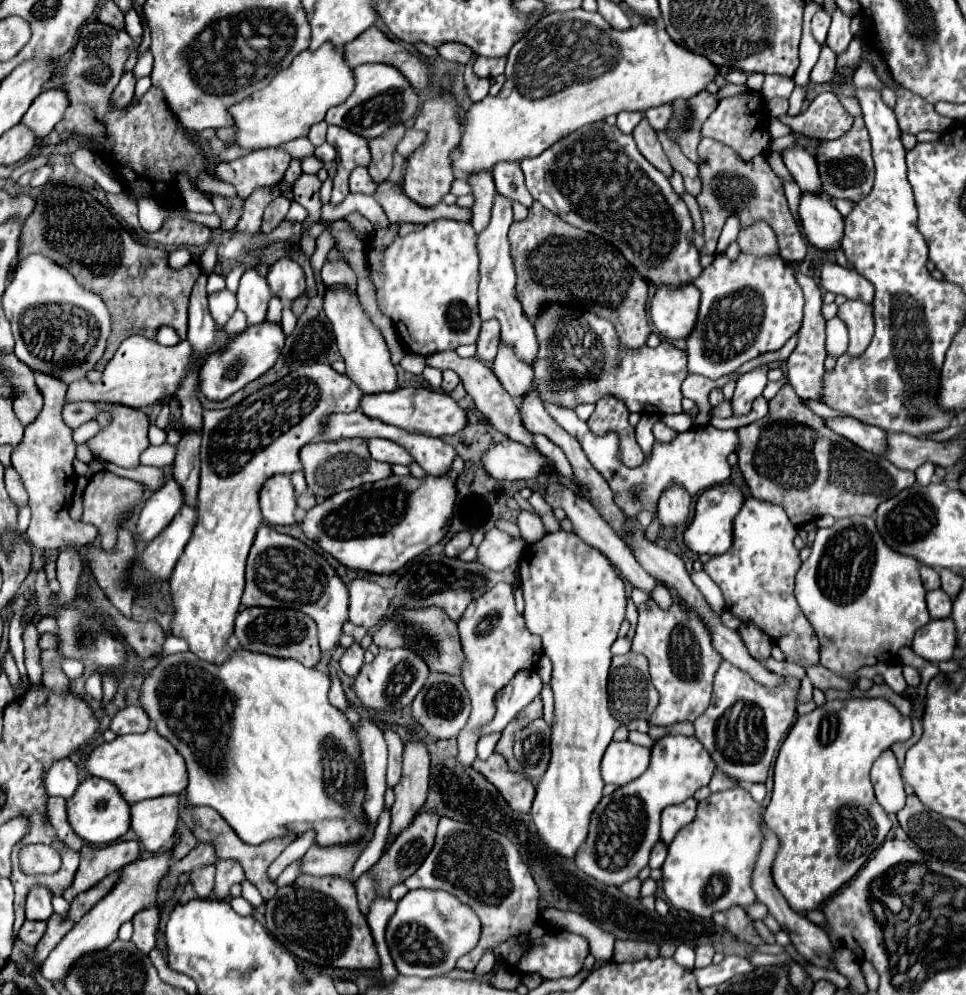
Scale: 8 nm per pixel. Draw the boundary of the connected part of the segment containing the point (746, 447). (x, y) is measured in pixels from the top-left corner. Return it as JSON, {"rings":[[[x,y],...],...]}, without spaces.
{"rings":[[[789,382],[781,386],[781,390],[769,400],[769,414],[749,426],[739,428],[737,434],[741,440],[737,450],[739,468],[751,494],[759,500],[783,506],[795,526],[803,526],[827,514],[833,518],[855,514],[871,516],[881,502],[897,496],[897,492],[915,484],[913,472],[901,470],[895,464],[889,464],[889,460],[883,460],[883,456],[861,450],[843,436],[829,432],[829,428],[825,428],[825,420],[805,406],[805,402],[793,392],[793,386]]]}

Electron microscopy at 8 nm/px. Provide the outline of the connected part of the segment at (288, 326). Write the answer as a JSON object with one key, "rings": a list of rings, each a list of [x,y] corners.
{"rings":[[[284,308],[282,312],[281,325],[283,332],[286,336],[289,336],[296,327],[297,317],[293,314],[290,308]]]}

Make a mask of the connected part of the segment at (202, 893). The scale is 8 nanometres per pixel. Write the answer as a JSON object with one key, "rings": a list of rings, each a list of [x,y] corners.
{"rings":[[[209,864],[205,868],[193,868],[191,884],[199,898],[207,898],[213,892],[213,880],[215,880],[215,864]]]}

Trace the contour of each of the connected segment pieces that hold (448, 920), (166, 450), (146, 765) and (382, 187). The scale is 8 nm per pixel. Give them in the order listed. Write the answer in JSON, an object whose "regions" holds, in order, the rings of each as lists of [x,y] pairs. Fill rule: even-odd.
{"regions":[[[[397,884],[389,890],[397,902],[397,912],[387,924],[387,946],[391,958],[403,976],[433,978],[443,976],[455,968],[459,956],[471,952],[481,934],[481,922],[477,914],[459,902],[445,890],[407,890],[405,884]]],[[[161,444],[161,446],[149,446],[143,454],[141,454],[141,464],[145,466],[169,466],[175,460],[175,446],[171,444]]],[[[147,730],[145,734],[125,734],[117,736],[111,742],[103,742],[85,758],[85,770],[89,776],[109,780],[115,784],[129,804],[157,798],[165,794],[179,794],[187,788],[187,768],[181,754],[159,736],[155,730]]],[[[389,180],[381,182],[373,196],[389,216],[391,224],[397,222],[429,224],[429,220],[437,220],[437,218],[455,218],[455,220],[471,222],[471,212],[467,208],[447,206],[447,204],[439,204],[433,208],[421,208],[419,204],[413,204],[413,200],[409,200],[397,184]]]]}

